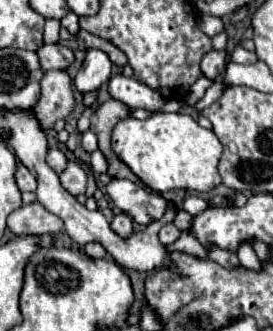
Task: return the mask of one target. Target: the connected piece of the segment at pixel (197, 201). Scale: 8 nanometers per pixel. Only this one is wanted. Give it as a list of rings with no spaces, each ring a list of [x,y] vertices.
[[[189,195],[189,197],[185,197],[183,199],[183,205],[181,205],[189,215],[197,215],[197,213],[203,213],[207,207],[209,207],[209,203],[207,201],[203,201],[201,197],[195,197],[195,195]]]

